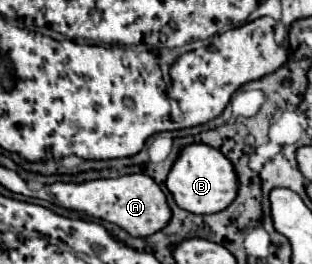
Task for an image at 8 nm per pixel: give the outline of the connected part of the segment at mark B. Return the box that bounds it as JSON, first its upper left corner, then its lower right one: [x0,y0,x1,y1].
[167,143,239,215]

